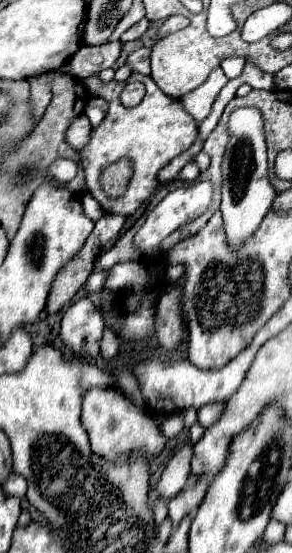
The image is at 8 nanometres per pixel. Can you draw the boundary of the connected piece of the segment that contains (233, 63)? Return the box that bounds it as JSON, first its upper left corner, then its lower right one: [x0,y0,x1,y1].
[221,57,244,79]

